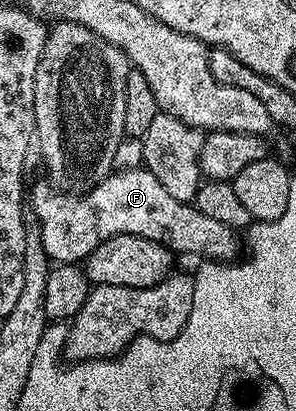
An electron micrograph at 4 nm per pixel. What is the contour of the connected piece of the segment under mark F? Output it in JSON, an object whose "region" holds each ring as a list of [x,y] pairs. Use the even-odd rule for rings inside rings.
{"region":[[[147,168],[116,170],[79,196],[67,193],[55,194],[44,182],[30,190],[30,210],[36,213],[36,222],[40,225],[40,243],[56,264],[83,263],[88,254],[112,234],[142,236],[168,247],[177,255],[197,254],[197,259],[214,262],[229,263],[242,250],[242,238],[237,231],[210,216],[202,216],[192,202],[174,200],[174,196],[162,188],[162,180]]]}

